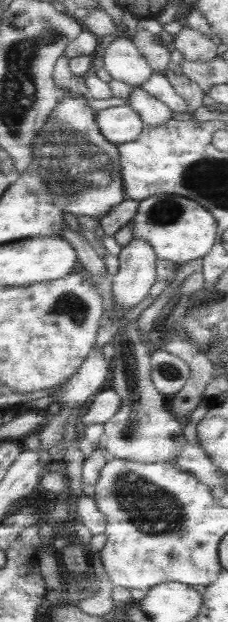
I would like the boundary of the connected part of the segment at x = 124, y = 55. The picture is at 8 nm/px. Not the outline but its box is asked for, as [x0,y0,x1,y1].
[97,33,152,87]

